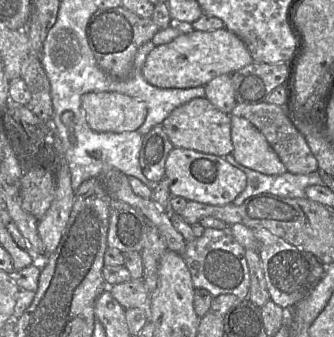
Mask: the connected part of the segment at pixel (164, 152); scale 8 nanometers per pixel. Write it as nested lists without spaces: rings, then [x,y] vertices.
[[[162,125],[154,126],[143,136],[139,162],[148,180],[159,182],[165,176],[165,162],[173,147]]]

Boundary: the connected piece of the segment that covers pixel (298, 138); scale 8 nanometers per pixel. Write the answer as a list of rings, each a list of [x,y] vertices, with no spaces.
[[[262,102],[258,104],[237,103],[231,116],[243,117],[250,121],[267,139],[279,156],[287,171],[294,174],[309,174],[318,171],[318,162],[312,154],[303,134],[296,128],[293,119],[283,107]]]

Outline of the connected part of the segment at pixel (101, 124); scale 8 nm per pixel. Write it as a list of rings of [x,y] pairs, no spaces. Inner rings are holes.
[[[89,92],[82,96],[81,106],[88,125],[95,132],[122,133],[138,130],[147,116],[147,105],[118,92]]]

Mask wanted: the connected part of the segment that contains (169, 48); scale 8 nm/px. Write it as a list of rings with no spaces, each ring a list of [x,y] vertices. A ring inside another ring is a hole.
[[[226,28],[215,31],[185,32],[173,41],[155,46],[141,68],[143,78],[158,88],[194,88],[205,86],[213,78],[234,72],[254,62],[244,42]]]

